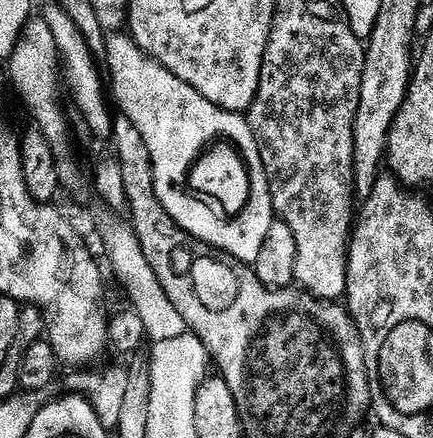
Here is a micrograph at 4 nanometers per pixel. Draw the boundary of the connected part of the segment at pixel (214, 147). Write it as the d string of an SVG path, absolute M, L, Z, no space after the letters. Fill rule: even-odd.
M111 33L107 37L104 57L114 85L114 98L122 109L119 111L140 128L140 136L146 142L162 142L158 199L176 224L189 234L228 252L236 260L253 264L260 256L260 248L264 248L268 228L276 221L270 182L266 179L254 129L241 113L221 110L184 80L174 78L172 82L168 68L149 57L133 38L122 34ZM170 82L174 85L171 90ZM161 126L166 127L158 130ZM184 176L194 176L196 188L224 196L226 208L242 210L242 218L236 218L232 224L216 222L206 208L184 198L180 186L192 186L180 184Z

